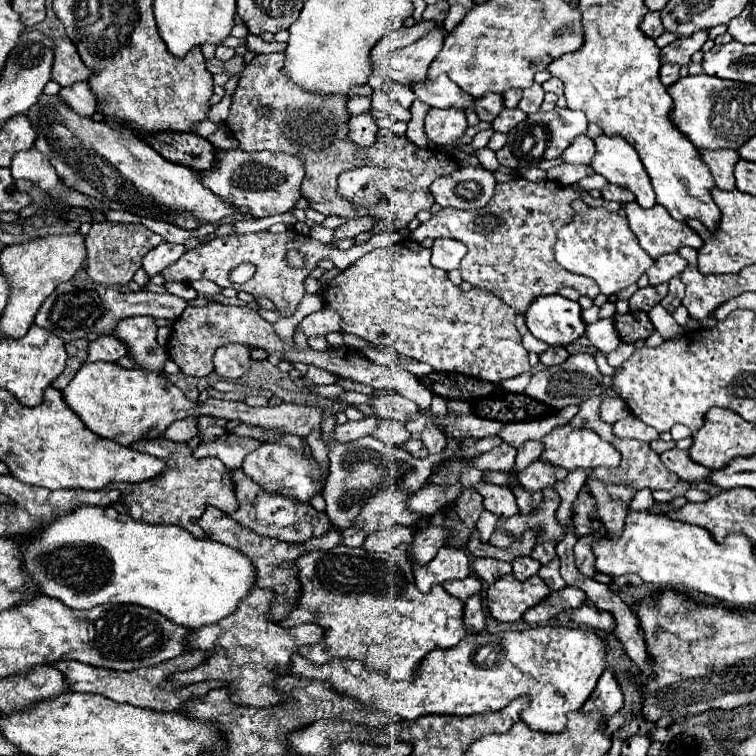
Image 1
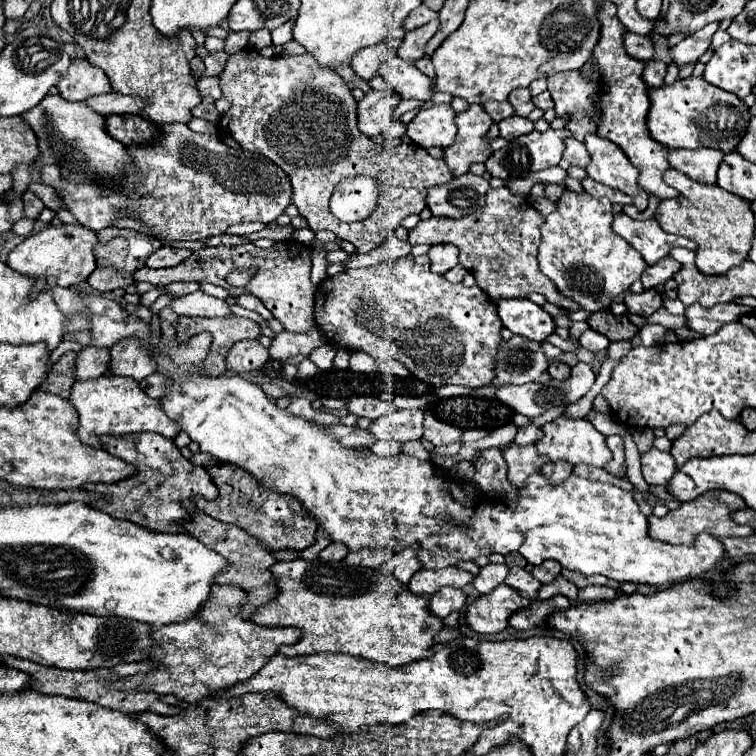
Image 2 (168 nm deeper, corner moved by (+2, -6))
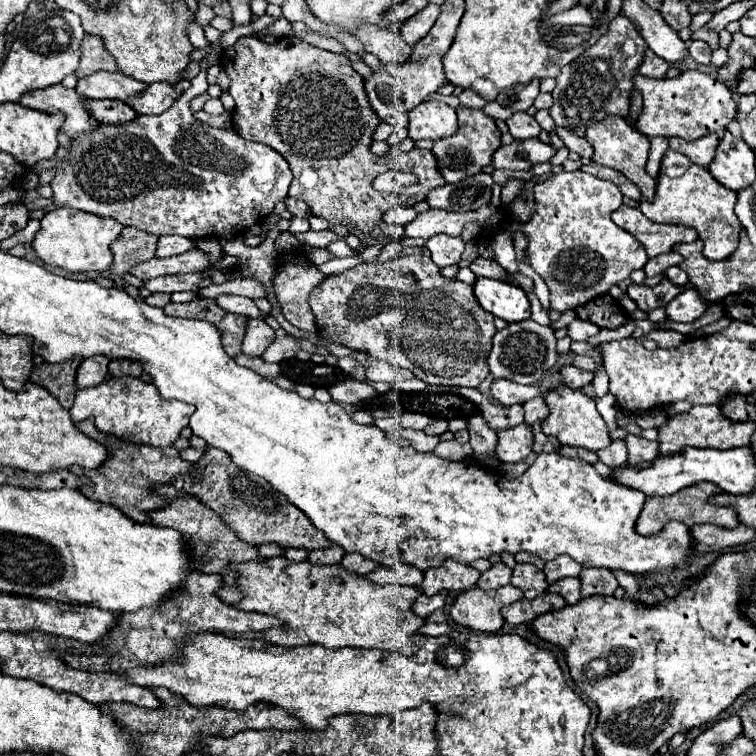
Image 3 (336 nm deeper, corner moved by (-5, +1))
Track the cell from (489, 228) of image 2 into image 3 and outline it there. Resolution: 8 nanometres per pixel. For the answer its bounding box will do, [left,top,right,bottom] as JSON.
[405,204,497,238]

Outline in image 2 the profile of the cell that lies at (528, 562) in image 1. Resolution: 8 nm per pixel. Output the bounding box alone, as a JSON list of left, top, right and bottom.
[504,567,540,599]

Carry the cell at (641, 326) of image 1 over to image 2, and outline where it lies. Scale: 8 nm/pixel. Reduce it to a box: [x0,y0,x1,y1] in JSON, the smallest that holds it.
[588,309,638,341]

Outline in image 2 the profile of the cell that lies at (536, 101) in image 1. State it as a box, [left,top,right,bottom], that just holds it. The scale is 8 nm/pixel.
[508,89,534,117]

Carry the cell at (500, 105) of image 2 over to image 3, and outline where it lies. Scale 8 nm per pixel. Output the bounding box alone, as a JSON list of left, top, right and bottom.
[483,102,513,120]

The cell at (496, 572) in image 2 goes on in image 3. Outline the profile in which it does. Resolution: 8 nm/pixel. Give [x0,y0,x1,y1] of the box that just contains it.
[477,562,511,590]

